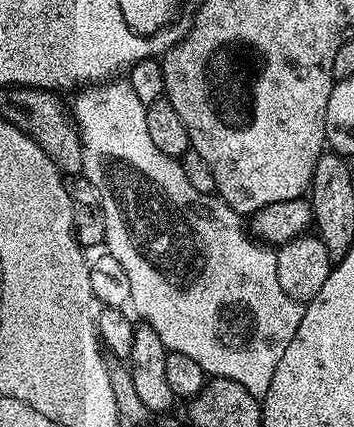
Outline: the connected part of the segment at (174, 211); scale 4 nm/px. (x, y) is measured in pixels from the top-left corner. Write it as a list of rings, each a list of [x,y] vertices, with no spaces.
[[[108,80],[102,84],[92,84],[80,89],[74,95],[73,121],[79,129],[80,143],[83,146],[83,171],[86,178],[99,190],[100,204],[104,212],[105,222],[105,250],[121,263],[125,268],[125,276],[129,276],[131,285],[130,305],[135,306],[134,313],[140,314],[142,321],[157,332],[161,344],[169,352],[181,352],[183,356],[190,356],[197,360],[201,368],[211,378],[224,378],[233,380],[245,388],[253,397],[262,399],[269,392],[269,384],[273,384],[273,372],[277,372],[277,364],[281,364],[281,356],[285,356],[285,348],[289,348],[289,340],[297,332],[301,324],[304,303],[285,296],[285,288],[281,288],[281,280],[277,280],[277,253],[270,245],[264,244],[258,238],[249,233],[244,219],[233,208],[229,208],[223,199],[215,194],[202,194],[189,184],[185,177],[182,161],[178,158],[165,156],[153,139],[149,136],[149,120],[147,119],[147,107],[137,100],[137,92],[133,92],[130,81]]]

